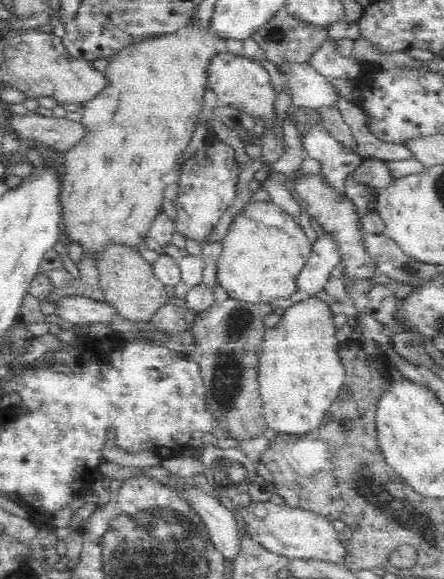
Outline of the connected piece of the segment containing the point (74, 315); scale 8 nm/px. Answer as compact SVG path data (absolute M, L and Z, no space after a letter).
M81 296L57 299L54 313L73 324L107 322L117 316L111 304L101 304Z

